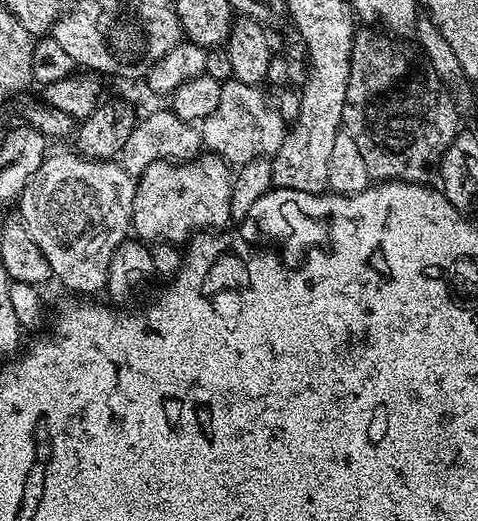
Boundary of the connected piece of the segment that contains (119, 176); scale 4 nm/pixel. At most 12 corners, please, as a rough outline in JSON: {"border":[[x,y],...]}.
{"border":[[48,155],[18,219],[75,292],[107,283],[135,180]]}

